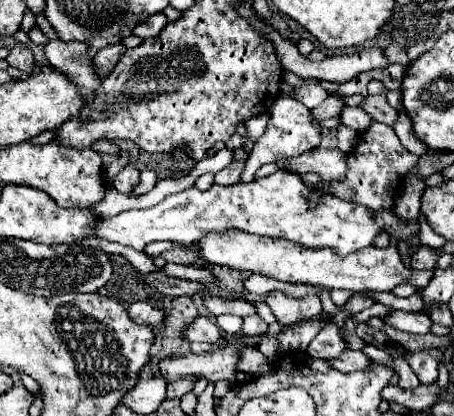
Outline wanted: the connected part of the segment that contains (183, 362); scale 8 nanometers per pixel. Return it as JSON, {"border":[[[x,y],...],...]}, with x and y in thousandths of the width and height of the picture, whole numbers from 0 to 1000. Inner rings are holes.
{"border":[[[581,805],[559,810],[493,810],[498,834],[485,834],[476,844],[458,849],[414,849],[401,858],[366,858],[352,868],[348,892],[366,921],[383,921],[392,911],[458,911],[463,921],[476,921],[485,911],[515,916],[524,897],[524,868],[529,868],[529,839],[533,834],[564,834]]]}

